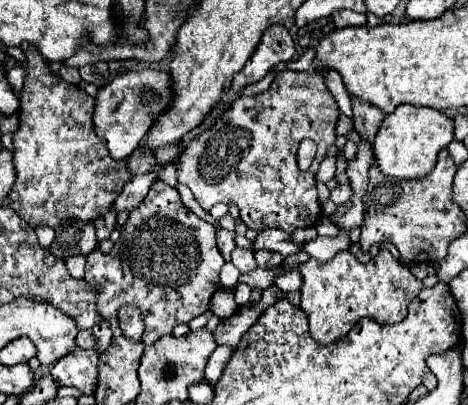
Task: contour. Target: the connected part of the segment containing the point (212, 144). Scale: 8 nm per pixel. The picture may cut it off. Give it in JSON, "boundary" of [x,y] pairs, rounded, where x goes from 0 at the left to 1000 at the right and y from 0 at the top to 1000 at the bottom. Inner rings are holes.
{"boundary":[[[628,173],[590,178],[590,193],[585,193],[581,212],[577,212],[568,227],[547,232],[547,237],[513,237],[513,242],[457,301],[457,311],[453,311],[449,321],[440,321],[436,331],[419,336],[419,341],[402,356],[402,365],[393,370],[393,380],[389,380],[385,395],[380,395],[380,449],[385,449],[385,454],[397,454],[397,459],[410,469],[410,479],[419,484],[423,504],[427,504],[436,519],[449,519],[449,514],[453,514],[457,504],[466,504],[466,499],[479,499],[479,504],[504,499],[509,514],[513,514],[513,538],[521,543],[521,553],[526,553],[530,563],[543,563],[543,568],[598,563],[598,568],[611,568],[611,573],[624,578],[624,568],[632,568],[637,558],[675,558],[675,553],[679,553],[679,538],[684,538],[684,523],[688,523],[688,519],[684,519],[684,504],[679,504],[679,479],[675,479],[675,425],[679,425],[684,400],[688,400],[692,385],[697,385],[701,360],[718,351],[714,311],[718,311],[722,281],[726,281],[726,277],[722,277],[718,247],[714,247],[709,232],[701,227],[701,217],[697,217],[697,207],[692,207],[692,198],[688,198],[684,183],[675,183],[675,178],[628,178]],[[650,341],[675,346],[675,356],[679,356],[675,390],[671,390],[667,410],[662,410],[654,425],[645,425],[645,420],[637,415],[637,405],[632,405],[632,370],[637,370],[641,346],[650,346]],[[500,420],[509,420],[513,435],[500,435]]]}

